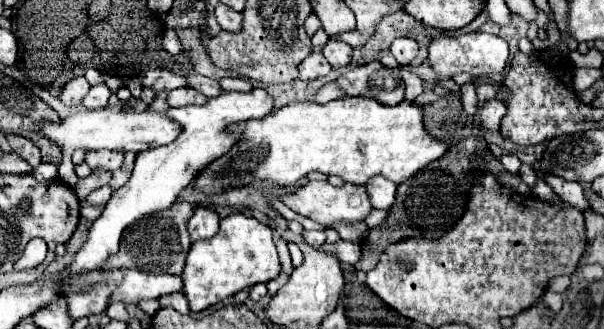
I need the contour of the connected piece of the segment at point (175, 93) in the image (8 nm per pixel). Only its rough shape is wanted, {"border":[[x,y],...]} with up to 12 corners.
{"border":[[194,88],[170,90],[170,106],[204,104],[208,98]]}

